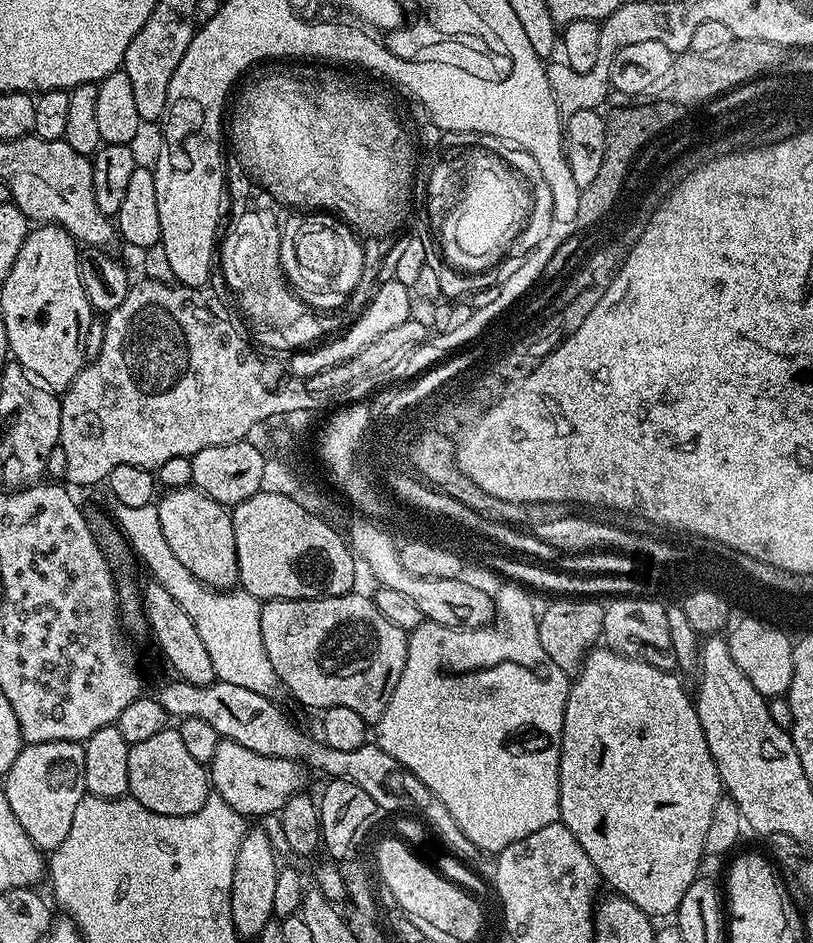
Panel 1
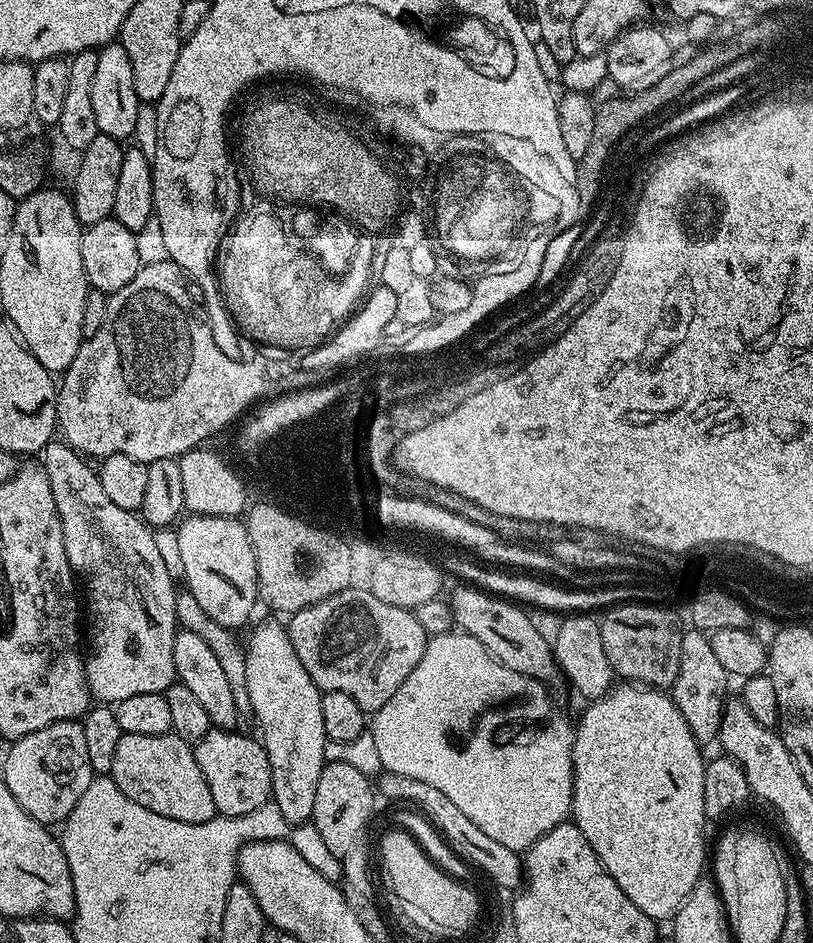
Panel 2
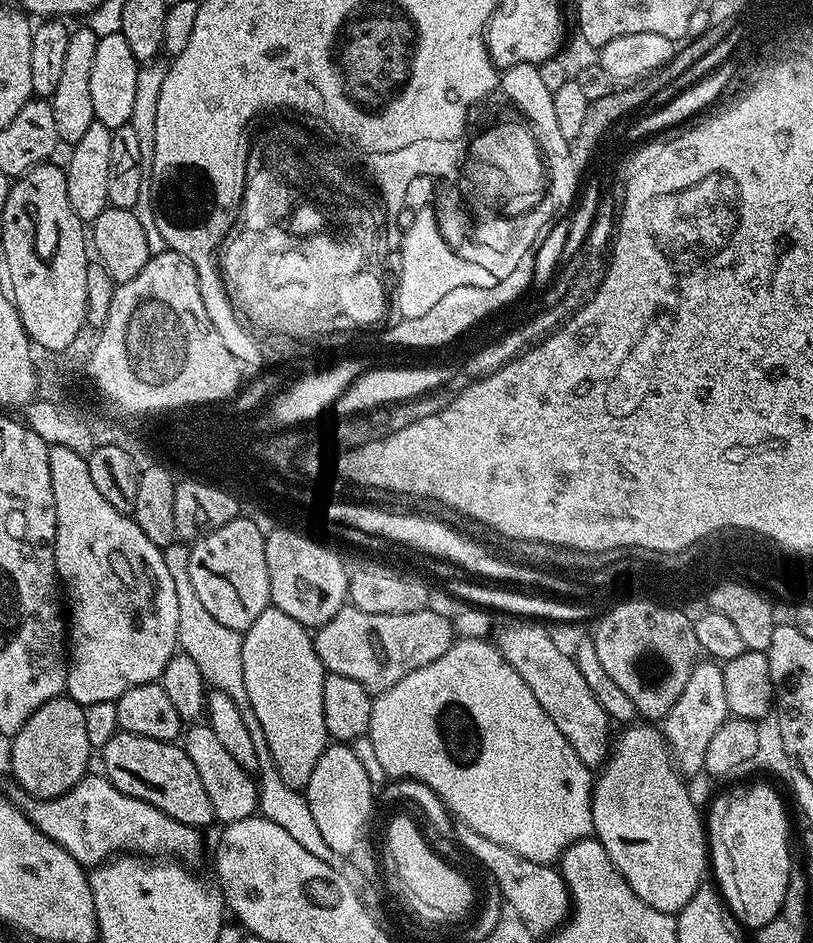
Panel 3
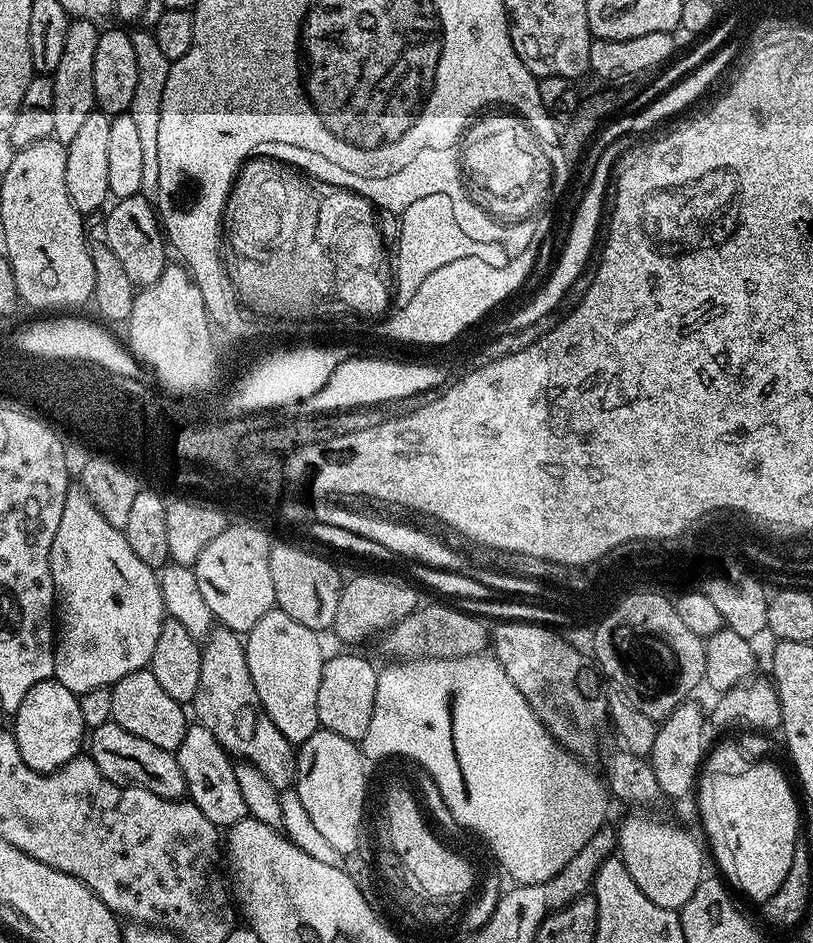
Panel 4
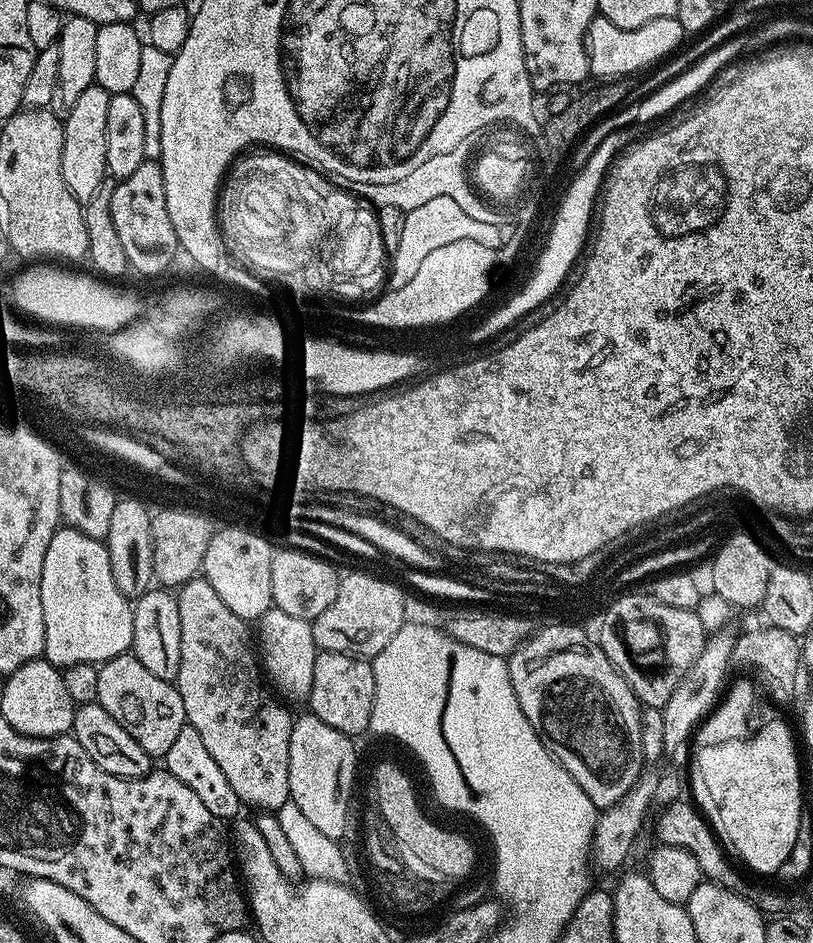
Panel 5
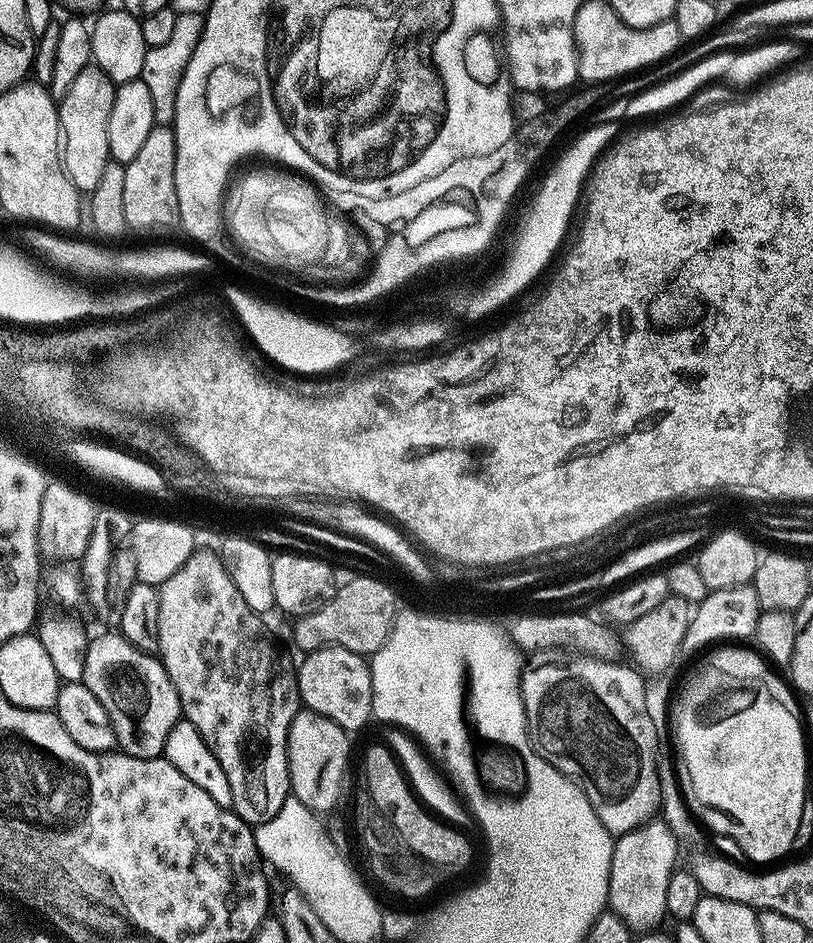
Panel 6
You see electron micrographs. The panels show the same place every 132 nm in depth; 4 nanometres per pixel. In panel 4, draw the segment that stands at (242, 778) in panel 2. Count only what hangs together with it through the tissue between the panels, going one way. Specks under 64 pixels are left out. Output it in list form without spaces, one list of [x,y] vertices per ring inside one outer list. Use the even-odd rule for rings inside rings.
[[[199,722],[189,723],[186,734],[182,738],[182,746],[178,746],[174,755],[178,766],[182,766],[182,778],[187,799],[191,800],[194,806],[198,806],[198,810],[202,810],[202,814],[206,814],[206,818],[210,818],[210,822],[214,822],[217,828],[230,829],[248,816],[246,801],[242,798],[242,790],[234,778],[236,764],[233,757],[229,756],[227,750],[220,745],[218,738],[214,738],[214,734],[210,734],[210,730],[206,730],[206,726],[202,726]]]

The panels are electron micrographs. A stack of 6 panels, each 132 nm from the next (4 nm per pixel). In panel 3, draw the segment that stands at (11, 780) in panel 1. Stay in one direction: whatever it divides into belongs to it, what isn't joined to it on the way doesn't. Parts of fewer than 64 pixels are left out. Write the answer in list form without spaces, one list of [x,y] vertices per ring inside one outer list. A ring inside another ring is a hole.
[[[67,694],[47,700],[16,731],[12,744],[12,772],[32,798],[49,800],[70,790],[89,771],[88,755],[93,751],[86,738],[84,708]]]

